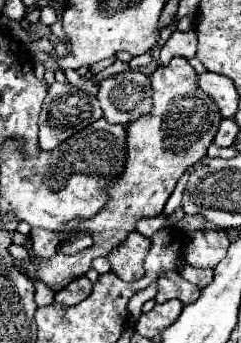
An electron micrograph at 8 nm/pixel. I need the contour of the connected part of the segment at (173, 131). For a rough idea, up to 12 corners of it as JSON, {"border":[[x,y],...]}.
{"border":[[185,57],[151,75],[107,207],[57,231],[75,255],[17,261],[53,293],[157,217],[213,143],[217,105]]}

